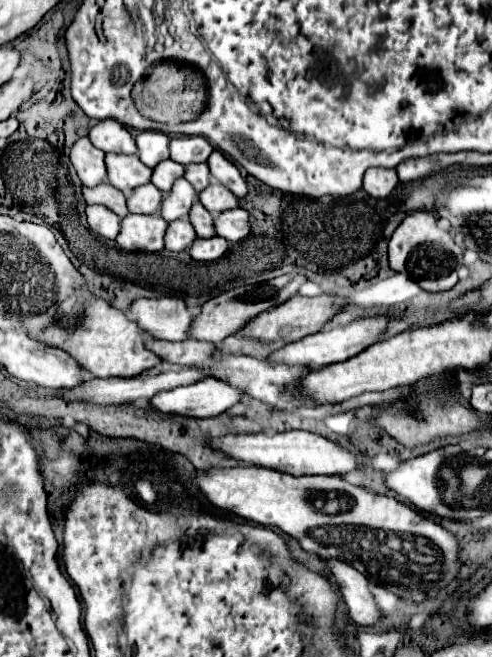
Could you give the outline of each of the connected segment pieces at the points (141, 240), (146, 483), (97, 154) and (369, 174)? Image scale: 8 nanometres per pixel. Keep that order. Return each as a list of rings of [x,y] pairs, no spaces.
[[[127,215],[121,221],[117,245],[125,251],[155,253],[165,249],[167,221],[159,215]]]
[[[135,479],[133,485],[135,485],[139,497],[141,497],[145,503],[151,505],[151,503],[157,501],[157,493],[155,493],[155,489],[153,489],[153,485],[151,485],[149,479]]]
[[[81,137],[71,147],[71,163],[77,169],[77,175],[85,187],[97,187],[107,179],[105,153],[89,143],[87,137]]]
[[[367,169],[363,177],[363,191],[375,199],[385,199],[397,187],[397,181],[395,169]]]

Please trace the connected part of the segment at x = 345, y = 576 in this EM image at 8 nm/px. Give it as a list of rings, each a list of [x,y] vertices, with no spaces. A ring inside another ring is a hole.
[[[331,561],[331,571],[339,583],[343,601],[349,607],[351,619],[363,627],[377,625],[383,619],[383,613],[369,591],[369,581],[353,567],[347,567],[345,561]]]

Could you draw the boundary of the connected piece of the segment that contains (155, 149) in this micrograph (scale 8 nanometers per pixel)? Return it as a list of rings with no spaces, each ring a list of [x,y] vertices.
[[[143,131],[137,135],[137,155],[147,167],[157,167],[169,159],[169,137],[157,131]]]

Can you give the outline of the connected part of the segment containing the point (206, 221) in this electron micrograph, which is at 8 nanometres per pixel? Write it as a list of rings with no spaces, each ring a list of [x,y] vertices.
[[[195,201],[195,205],[191,207],[189,217],[191,217],[191,225],[195,227],[197,237],[203,237],[203,239],[211,239],[211,237],[215,237],[213,215],[211,215],[199,201]]]

